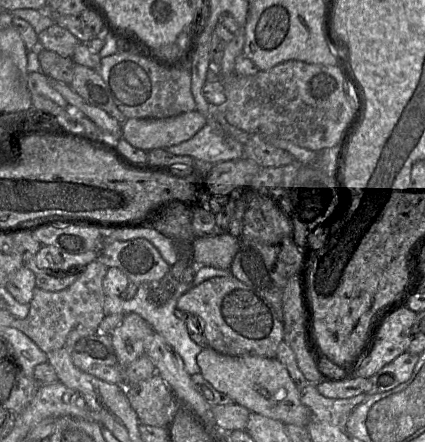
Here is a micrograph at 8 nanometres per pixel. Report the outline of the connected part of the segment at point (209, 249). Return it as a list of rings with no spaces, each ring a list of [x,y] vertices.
[[[227,231],[196,236],[192,242],[192,260],[221,269],[229,269],[240,248],[239,238]]]

